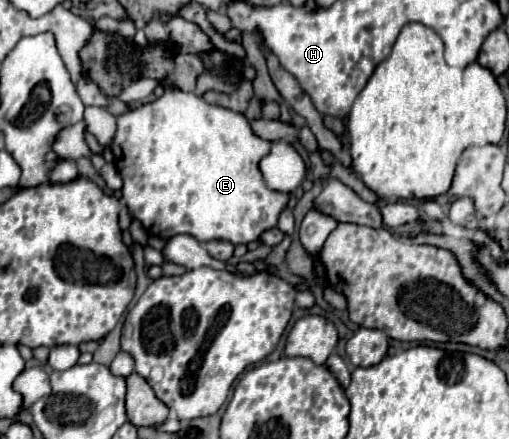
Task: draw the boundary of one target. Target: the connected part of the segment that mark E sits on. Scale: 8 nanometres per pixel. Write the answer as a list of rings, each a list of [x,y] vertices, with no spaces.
[[[166,88],[154,102],[130,108],[116,116],[116,120],[118,130],[112,140],[112,152],[116,170],[124,180],[122,198],[150,236],[168,240],[170,236],[190,234],[198,242],[226,240],[236,246],[258,242],[264,232],[276,228],[292,194],[276,192],[266,186],[258,164],[270,152],[272,142],[256,136],[244,114],[210,106],[194,92]]]

